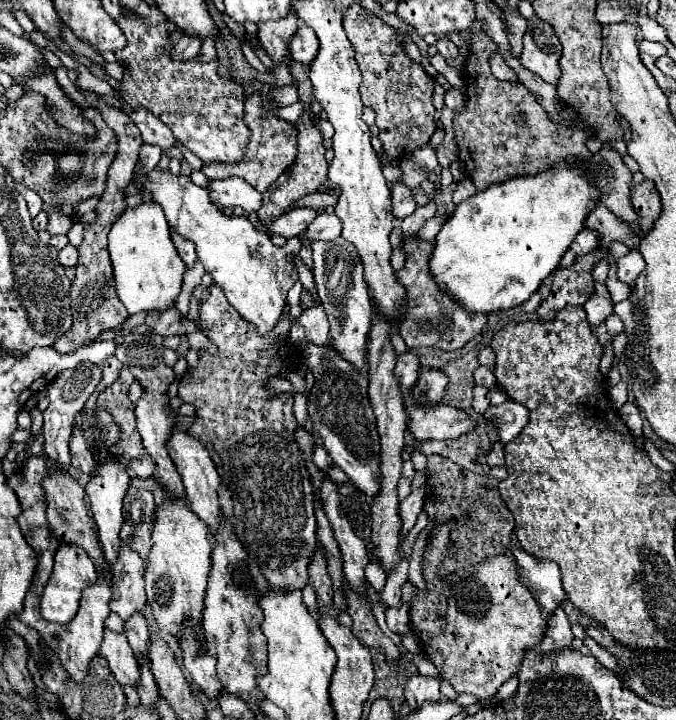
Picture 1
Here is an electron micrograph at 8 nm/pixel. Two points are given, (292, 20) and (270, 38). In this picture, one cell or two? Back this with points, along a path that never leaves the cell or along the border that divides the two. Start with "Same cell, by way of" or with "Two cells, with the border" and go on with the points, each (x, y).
Same cell, by way of (268, 29)

